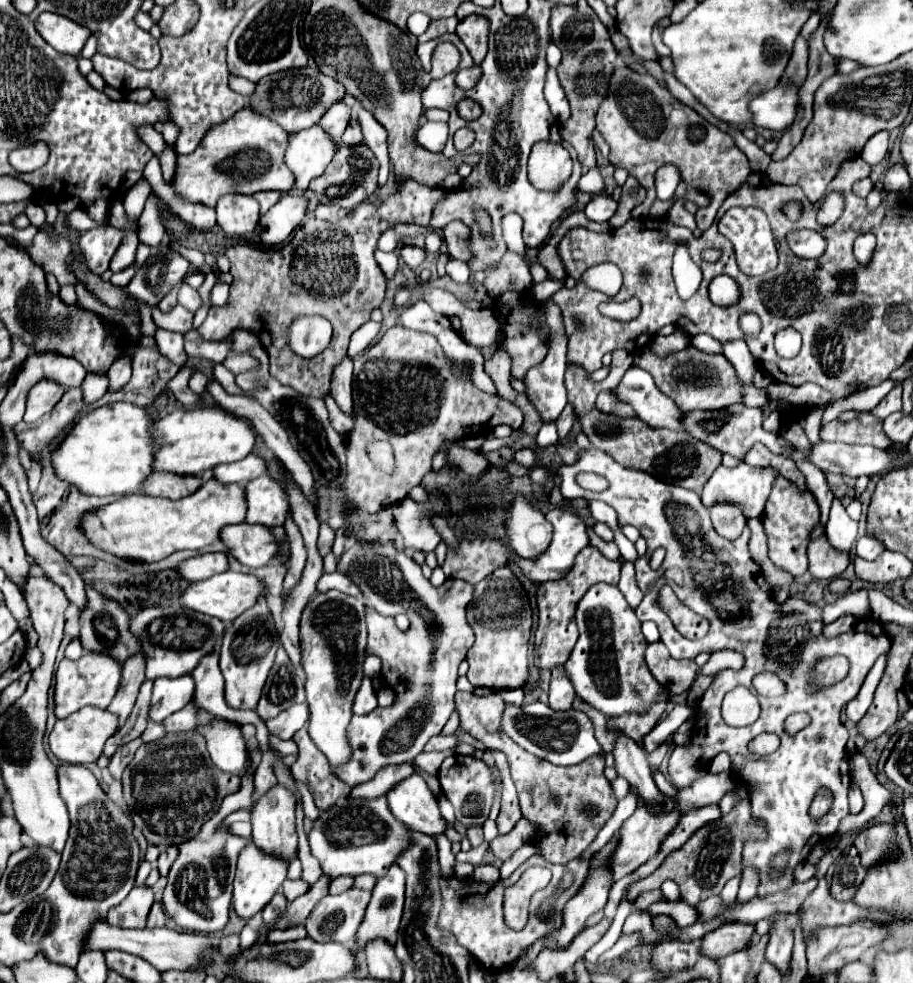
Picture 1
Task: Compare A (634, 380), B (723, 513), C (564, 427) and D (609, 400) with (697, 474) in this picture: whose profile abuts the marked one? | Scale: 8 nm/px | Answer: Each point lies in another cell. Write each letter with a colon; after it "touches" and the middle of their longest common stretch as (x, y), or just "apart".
A: touches (657, 426)
B: apart
C: touches (574, 410)
D: touches (606, 412)

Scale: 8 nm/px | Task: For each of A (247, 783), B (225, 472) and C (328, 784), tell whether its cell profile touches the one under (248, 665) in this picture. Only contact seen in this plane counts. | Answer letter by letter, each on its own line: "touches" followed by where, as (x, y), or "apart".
A: apart
B: apart
C: apart

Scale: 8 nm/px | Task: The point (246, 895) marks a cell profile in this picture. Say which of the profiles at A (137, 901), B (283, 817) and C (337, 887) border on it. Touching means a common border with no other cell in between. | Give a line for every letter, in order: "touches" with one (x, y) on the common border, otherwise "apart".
A: apart
B: touches (268, 852)
C: apart

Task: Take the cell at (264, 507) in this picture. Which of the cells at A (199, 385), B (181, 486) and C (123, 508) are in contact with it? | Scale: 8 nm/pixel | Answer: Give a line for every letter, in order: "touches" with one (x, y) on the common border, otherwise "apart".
A: apart
B: apart
C: touches (247, 503)

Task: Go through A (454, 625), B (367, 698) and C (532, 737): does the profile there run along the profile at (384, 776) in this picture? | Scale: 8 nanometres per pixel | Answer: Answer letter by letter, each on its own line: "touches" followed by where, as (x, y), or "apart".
A: touches (379, 770)
B: apart
C: apart

